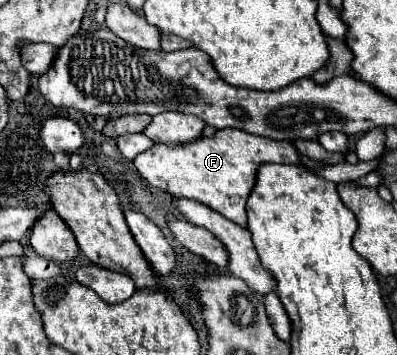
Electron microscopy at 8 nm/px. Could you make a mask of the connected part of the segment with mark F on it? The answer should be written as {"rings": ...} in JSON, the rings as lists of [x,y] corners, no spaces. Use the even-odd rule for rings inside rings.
{"rings":[[[223,128],[209,138],[201,136],[187,144],[171,146],[159,142],[133,160],[139,174],[151,186],[169,192],[175,198],[189,198],[205,204],[239,226],[247,226],[245,202],[255,186],[257,168],[263,162],[301,164],[291,142],[247,134],[237,128]]]}

